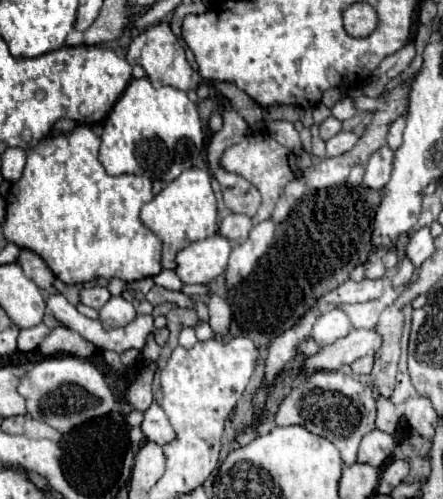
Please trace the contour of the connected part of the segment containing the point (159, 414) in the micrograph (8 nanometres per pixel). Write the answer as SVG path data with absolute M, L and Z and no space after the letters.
M153 403L143 413L141 431L143 431L147 441L153 441L157 445L165 445L167 441L171 441L171 437L175 437L175 431L171 429L171 423L167 421L167 415L163 413L163 409L157 403Z

